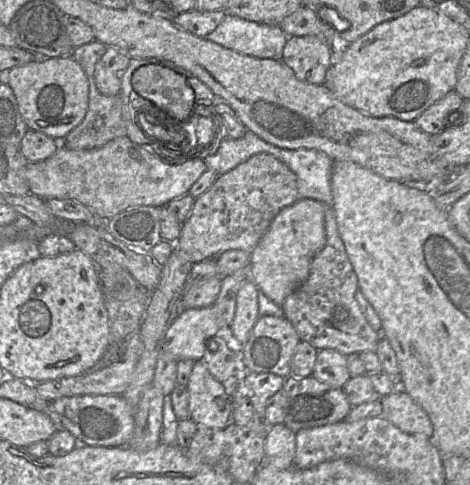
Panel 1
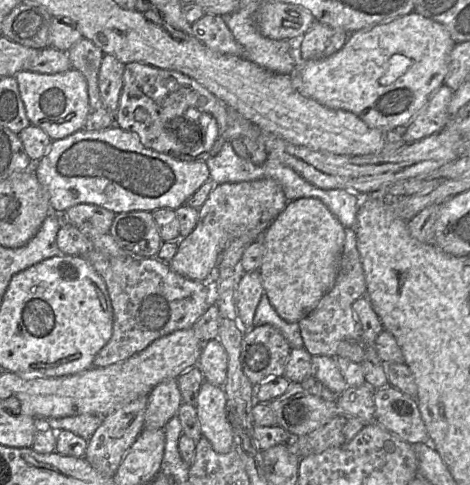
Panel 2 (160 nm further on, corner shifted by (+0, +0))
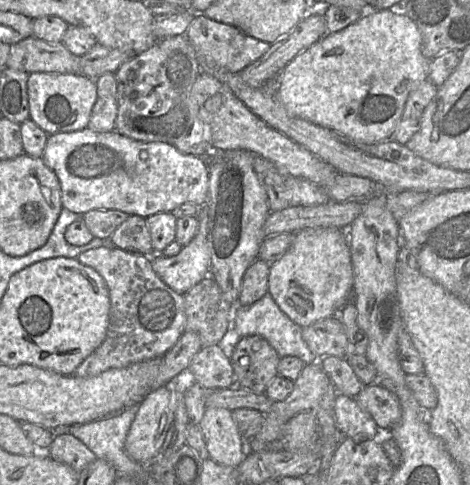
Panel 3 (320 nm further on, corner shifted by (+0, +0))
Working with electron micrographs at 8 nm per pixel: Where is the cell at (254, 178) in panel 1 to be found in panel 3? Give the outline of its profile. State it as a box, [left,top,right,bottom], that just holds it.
[151,207,211,295]

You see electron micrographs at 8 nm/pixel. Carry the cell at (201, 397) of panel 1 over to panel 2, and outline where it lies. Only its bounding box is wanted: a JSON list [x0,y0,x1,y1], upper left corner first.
[196,381,233,454]

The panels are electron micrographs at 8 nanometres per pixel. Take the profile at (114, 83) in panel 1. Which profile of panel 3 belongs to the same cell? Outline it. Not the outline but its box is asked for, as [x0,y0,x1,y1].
[88,73,118,132]

